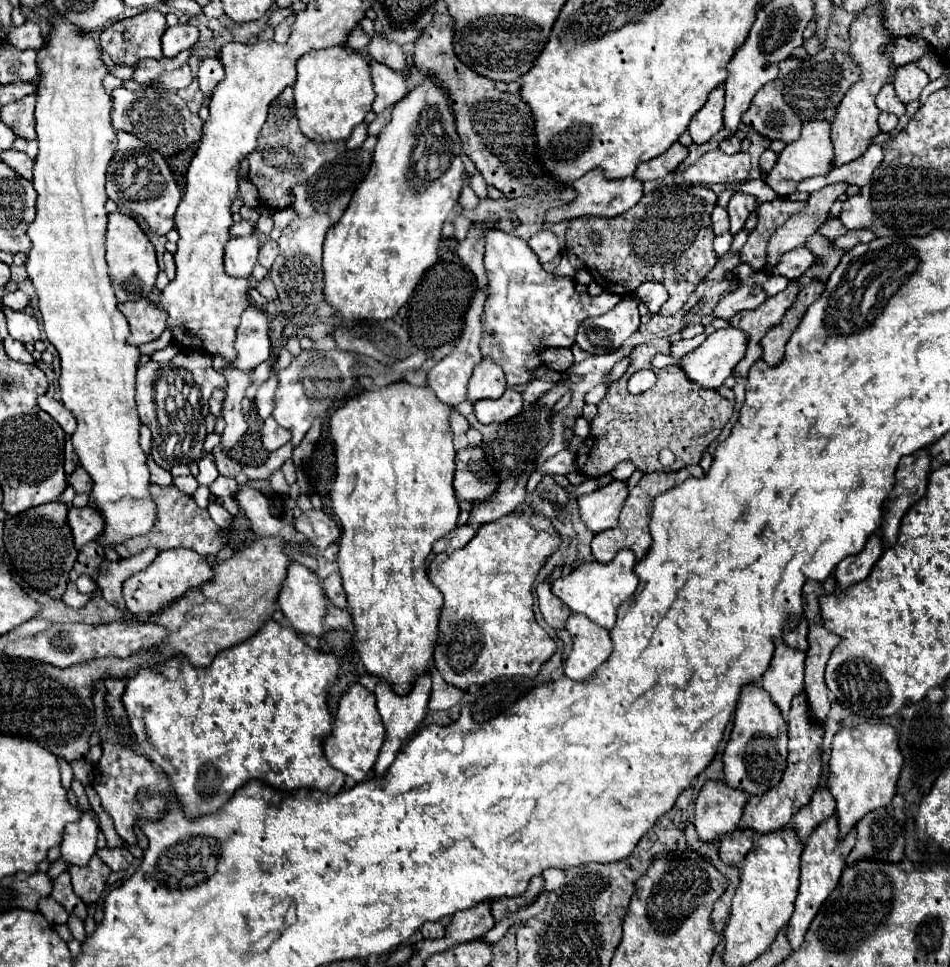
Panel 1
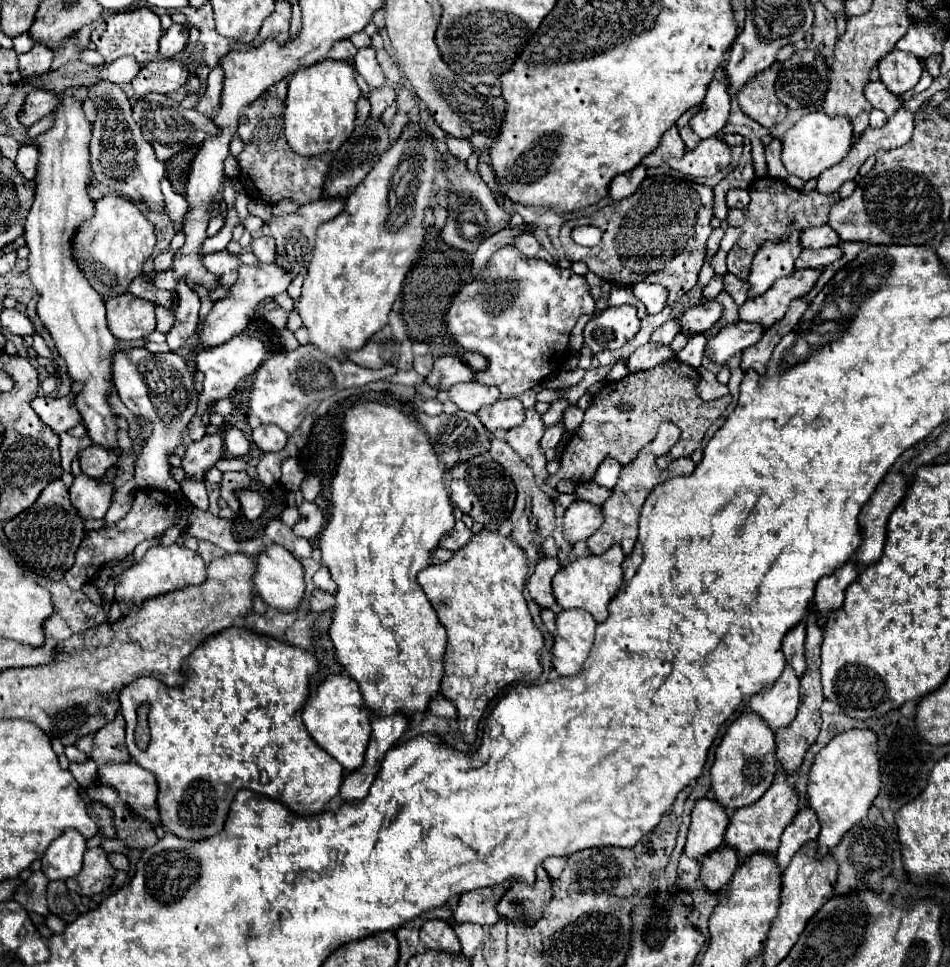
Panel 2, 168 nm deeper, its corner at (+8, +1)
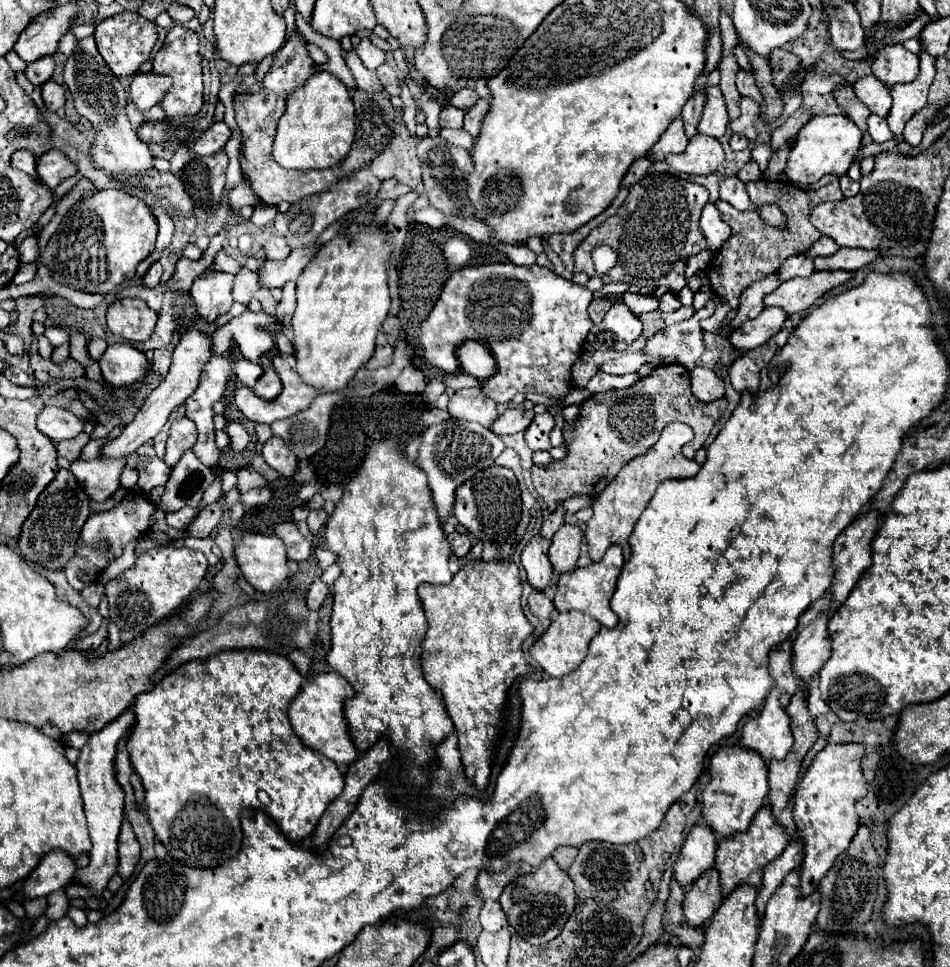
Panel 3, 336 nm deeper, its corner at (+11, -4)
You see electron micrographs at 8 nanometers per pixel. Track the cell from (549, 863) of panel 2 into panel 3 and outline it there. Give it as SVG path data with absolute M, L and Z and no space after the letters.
M562 845L560 849L556 849L556 853L552 853L552 857L556 859L556 863L562 867L562 869L568 869L576 857L578 849L572 849L570 845Z

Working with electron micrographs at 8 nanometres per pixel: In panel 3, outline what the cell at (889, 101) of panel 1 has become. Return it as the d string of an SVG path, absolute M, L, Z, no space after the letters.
M866 75L862 79L858 79L854 85L852 85L856 97L876 115L880 117L886 117L890 113L890 107L892 107L892 97L890 97L890 89L880 83L874 75Z

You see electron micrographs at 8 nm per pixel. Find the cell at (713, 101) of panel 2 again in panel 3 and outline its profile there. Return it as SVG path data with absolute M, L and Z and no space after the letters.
M708 87L704 113L698 123L698 133L712 135L712 137L720 139L726 133L726 127L728 127L728 113L726 113L724 97L718 87Z

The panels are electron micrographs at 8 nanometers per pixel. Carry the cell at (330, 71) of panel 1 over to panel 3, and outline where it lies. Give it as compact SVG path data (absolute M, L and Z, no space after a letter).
M316 71L302 89L288 95L286 111L278 121L272 155L284 169L334 169L348 155L354 135L354 103L348 89L336 75Z

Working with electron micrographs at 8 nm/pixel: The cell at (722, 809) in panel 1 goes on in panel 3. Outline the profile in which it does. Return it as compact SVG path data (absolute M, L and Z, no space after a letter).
M694 825L674 863L674 879L678 881L678 885L690 887L704 871L712 869L714 853L716 835L712 835L712 829Z

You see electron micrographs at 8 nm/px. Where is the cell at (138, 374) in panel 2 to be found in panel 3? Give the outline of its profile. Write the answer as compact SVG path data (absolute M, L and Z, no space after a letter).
M128 343L110 345L100 357L100 369L108 383L114 387L134 387L136 381L144 381L148 373L144 367L148 365L144 353L134 349Z

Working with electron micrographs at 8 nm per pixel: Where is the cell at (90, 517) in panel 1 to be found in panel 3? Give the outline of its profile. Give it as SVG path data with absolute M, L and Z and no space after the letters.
M98 457L94 461L74 461L70 471L76 475L90 499L104 501L120 487L120 473L124 467L126 459L116 461L110 457Z

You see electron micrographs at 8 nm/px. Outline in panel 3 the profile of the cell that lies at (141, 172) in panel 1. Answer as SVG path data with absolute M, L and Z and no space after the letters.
M94 35L78 39L78 45L74 53L68 57L68 63L64 67L64 83L74 95L76 111L86 117L94 129L96 129L96 141L92 145L92 161L96 167L110 173L114 179L122 179L122 173L132 177L142 177L144 169L152 167L152 153L150 149L138 139L138 135L132 131L130 121L126 117L126 93L116 75L108 69L106 61L96 49Z

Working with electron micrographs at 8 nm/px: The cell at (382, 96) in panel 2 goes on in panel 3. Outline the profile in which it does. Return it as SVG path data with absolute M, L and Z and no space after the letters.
M342 49L342 57L344 57L346 65L350 67L350 71L352 71L352 75L354 75L354 81L356 81L356 85L358 85L360 89L364 89L364 91L368 91L368 93L382 91L382 85L380 85L376 73L370 71L370 69L366 69L366 67L362 65L360 57L356 57L354 51L344 51Z

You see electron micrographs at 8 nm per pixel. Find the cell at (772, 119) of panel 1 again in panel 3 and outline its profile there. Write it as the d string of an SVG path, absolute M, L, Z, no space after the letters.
M740 69L738 71L738 75L736 75L736 87L738 87L738 91L740 91L742 97L750 97L750 99L762 103L762 93L756 87L754 75L750 71L746 71L746 69Z

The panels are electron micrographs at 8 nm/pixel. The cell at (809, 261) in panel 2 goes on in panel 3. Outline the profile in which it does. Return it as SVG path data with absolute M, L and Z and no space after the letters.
M842 247L842 251L838 255L842 255L840 257L842 269L854 271L854 269L870 265L876 257L880 257L880 249L848 249L848 247Z

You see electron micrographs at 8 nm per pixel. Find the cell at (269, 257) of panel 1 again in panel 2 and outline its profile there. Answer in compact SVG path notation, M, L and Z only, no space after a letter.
M261 236L251 242L251 250L259 262L273 262L275 260L275 242L271 236Z

